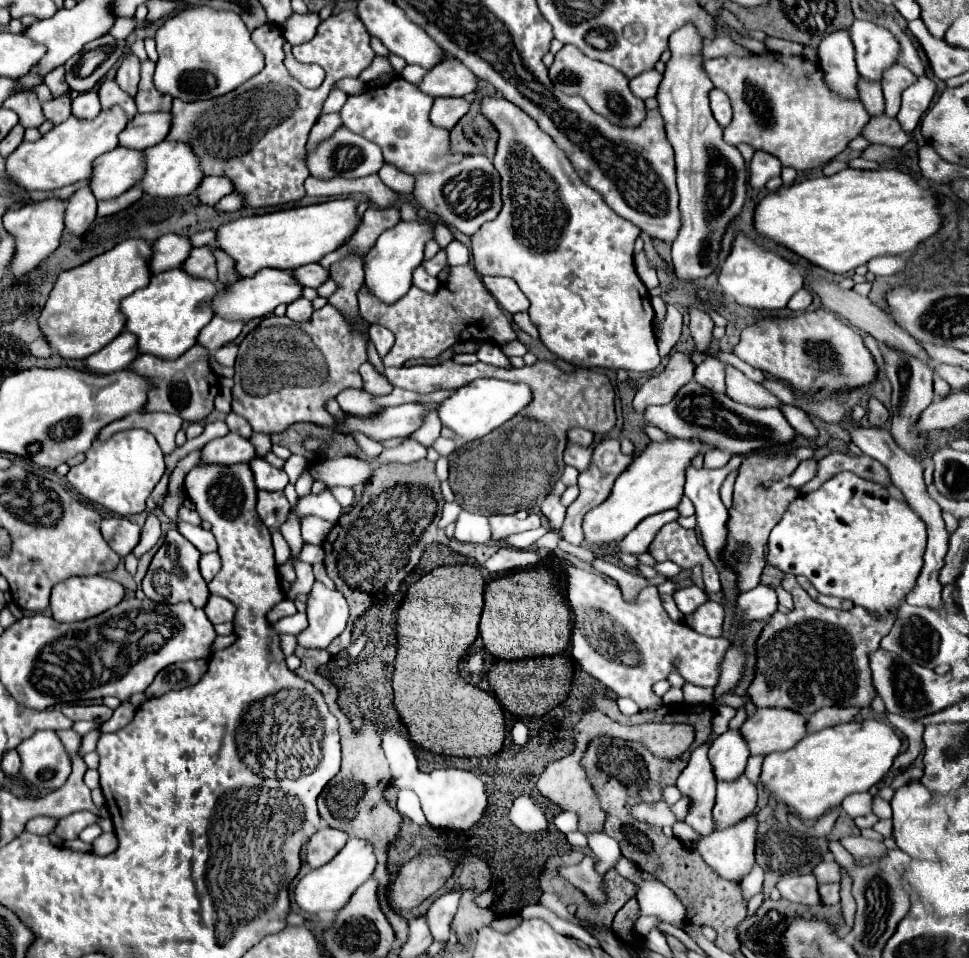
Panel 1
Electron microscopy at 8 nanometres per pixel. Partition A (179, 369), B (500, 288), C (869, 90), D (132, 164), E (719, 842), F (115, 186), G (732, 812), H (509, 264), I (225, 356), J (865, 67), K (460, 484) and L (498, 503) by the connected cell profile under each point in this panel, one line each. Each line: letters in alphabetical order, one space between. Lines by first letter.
A
B
C
D F
E
G
H
I
J
K L

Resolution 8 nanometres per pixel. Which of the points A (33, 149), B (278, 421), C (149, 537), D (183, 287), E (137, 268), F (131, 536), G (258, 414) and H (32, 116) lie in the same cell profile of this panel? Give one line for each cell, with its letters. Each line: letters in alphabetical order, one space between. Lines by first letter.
A
B G
C
D
E
F
H

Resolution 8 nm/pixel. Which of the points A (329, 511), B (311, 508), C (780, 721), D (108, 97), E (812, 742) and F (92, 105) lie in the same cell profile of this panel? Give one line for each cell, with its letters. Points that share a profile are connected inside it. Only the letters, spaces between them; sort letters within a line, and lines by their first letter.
A B
C
D
E
F

